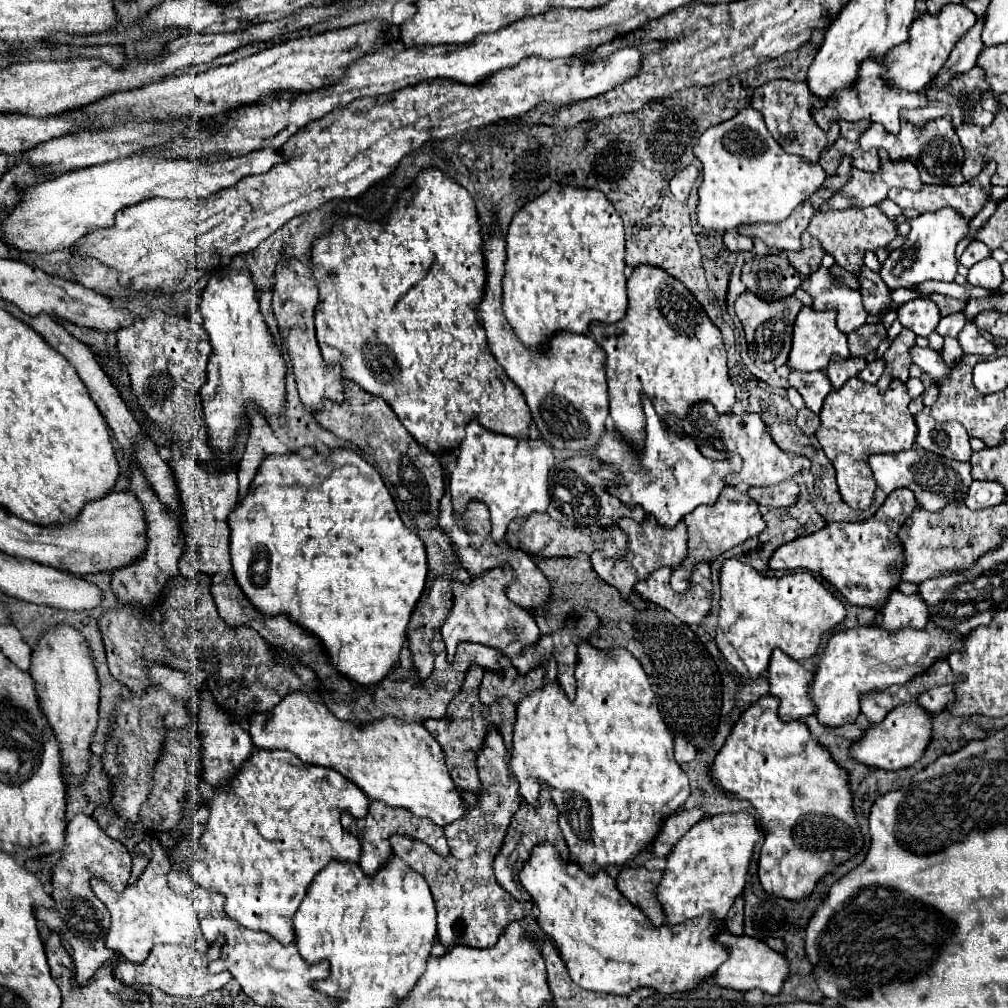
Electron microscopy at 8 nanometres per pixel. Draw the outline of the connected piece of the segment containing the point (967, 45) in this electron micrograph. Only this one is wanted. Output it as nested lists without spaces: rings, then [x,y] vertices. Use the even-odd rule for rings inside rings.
[[[977,21],[977,25],[967,31],[967,37],[963,37],[963,39],[955,45],[955,49],[953,49],[953,53],[949,55],[945,67],[943,67],[943,69],[937,73],[937,77],[935,77],[935,85],[937,85],[937,87],[947,85],[955,75],[967,73],[971,67],[975,67],[977,55],[979,55],[979,51],[983,49],[981,31],[983,31],[983,21]]]

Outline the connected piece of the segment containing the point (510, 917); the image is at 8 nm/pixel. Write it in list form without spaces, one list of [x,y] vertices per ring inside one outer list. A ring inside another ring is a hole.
[[[495,729],[487,733],[483,749],[477,757],[477,767],[479,779],[483,783],[483,789],[479,793],[479,807],[469,809],[463,821],[447,825],[451,859],[441,859],[425,843],[419,843],[415,839],[411,841],[411,837],[393,835],[389,839],[393,855],[403,859],[407,867],[417,871],[429,883],[437,905],[439,941],[445,951],[451,951],[455,945],[491,947],[509,923],[521,921],[533,909],[531,903],[517,903],[513,897],[509,897],[507,891],[503,891],[503,887],[497,883],[493,873],[493,859],[501,851],[509,823],[523,803],[519,783],[507,769],[507,749]]]

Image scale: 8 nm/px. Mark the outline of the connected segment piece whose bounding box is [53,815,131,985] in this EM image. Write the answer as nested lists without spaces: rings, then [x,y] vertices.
[[[77,815],[67,825],[63,857],[53,869],[53,887],[55,887],[53,899],[55,899],[57,913],[65,919],[65,925],[61,927],[59,935],[61,935],[63,947],[75,961],[75,967],[77,967],[75,981],[79,985],[87,983],[101,965],[117,957],[111,949],[105,947],[107,927],[111,925],[111,921],[109,921],[109,913],[105,905],[93,895],[89,881],[91,877],[99,877],[101,881],[107,881],[107,885],[111,885],[117,893],[121,893],[127,887],[129,875],[131,875],[129,851],[119,841],[111,839],[91,817]]]

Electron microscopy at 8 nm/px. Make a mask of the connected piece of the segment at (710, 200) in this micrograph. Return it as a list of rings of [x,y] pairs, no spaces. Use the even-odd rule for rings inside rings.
[[[753,107],[739,111],[731,121],[707,129],[693,151],[703,163],[697,221],[701,227],[713,231],[727,231],[743,223],[785,221],[827,177],[821,165],[785,153],[767,131],[763,115]]]

